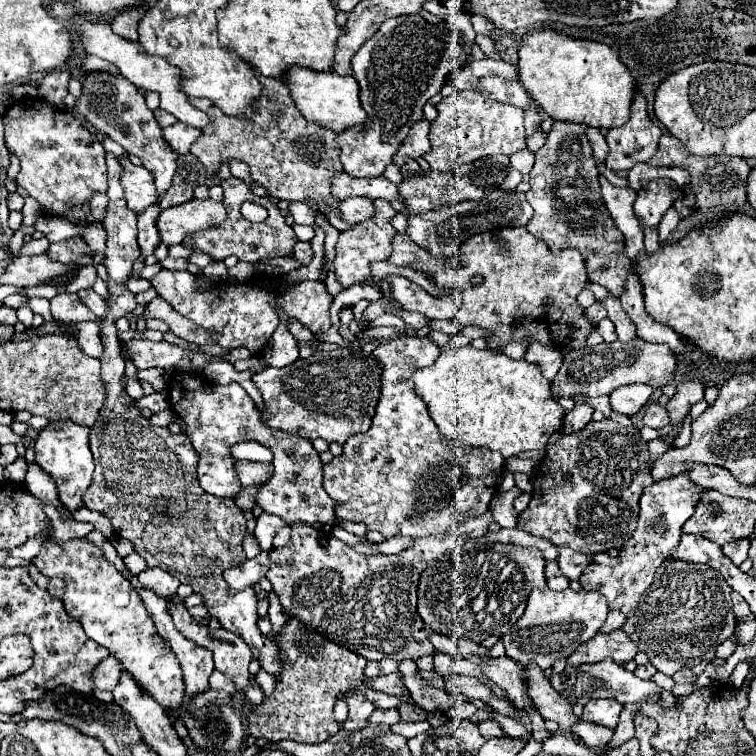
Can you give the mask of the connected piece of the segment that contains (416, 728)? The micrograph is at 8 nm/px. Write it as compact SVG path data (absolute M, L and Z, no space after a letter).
M399 721L399 723L391 725L391 731L397 733L397 735L401 735L401 737L405 737L405 739L411 739L411 737L427 731L429 727L431 725L427 721L421 721L421 723L403 723L403 721Z

